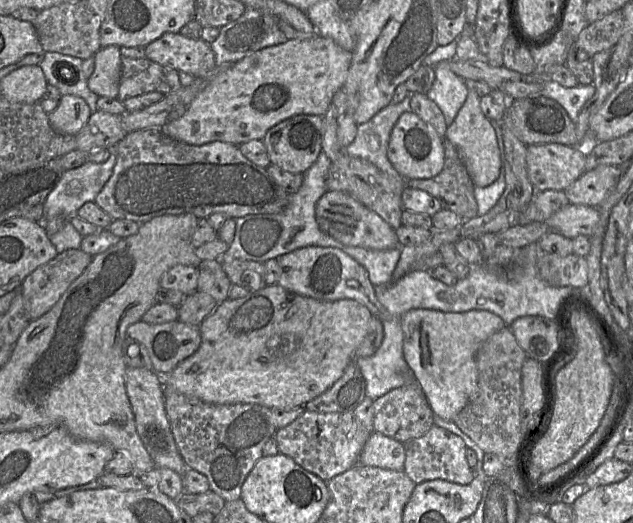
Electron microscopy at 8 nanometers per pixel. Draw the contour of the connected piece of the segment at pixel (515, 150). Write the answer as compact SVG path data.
M501 120L503 144L505 150L505 189L497 203L484 215L463 222L454 229L444 232L432 232L431 237L425 242L418 245L400 246L400 258L395 267L392 280L397 281L406 274L410 273L411 265L423 256L432 255L436 253L440 246L445 243L455 244L457 241L463 238L477 239L479 236L485 233L496 233L505 230L519 222L519 216L523 210L530 204L532 198L536 194L533 185L531 184L526 165L526 152L527 145L520 141L511 129L506 126Z

